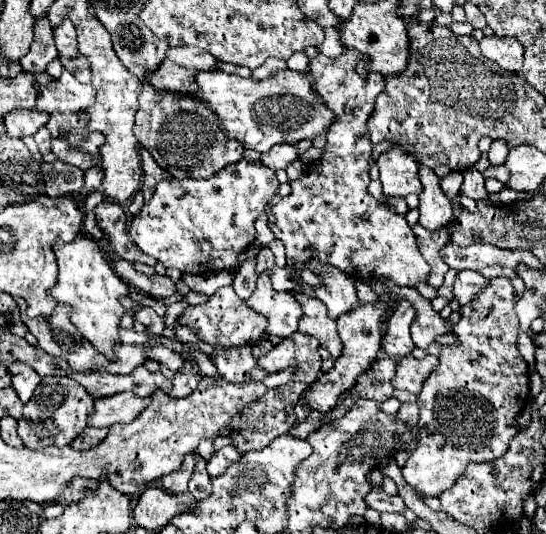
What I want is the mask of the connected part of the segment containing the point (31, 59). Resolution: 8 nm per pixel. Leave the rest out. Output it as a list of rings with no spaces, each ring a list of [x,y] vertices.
[[[37,27],[35,33],[47,33],[47,45],[33,41],[29,47],[29,53],[23,55],[19,59],[21,67],[25,73],[37,73],[37,71],[45,71],[47,65],[59,57],[59,51],[55,49],[55,41],[53,35],[49,33],[49,27]]]

